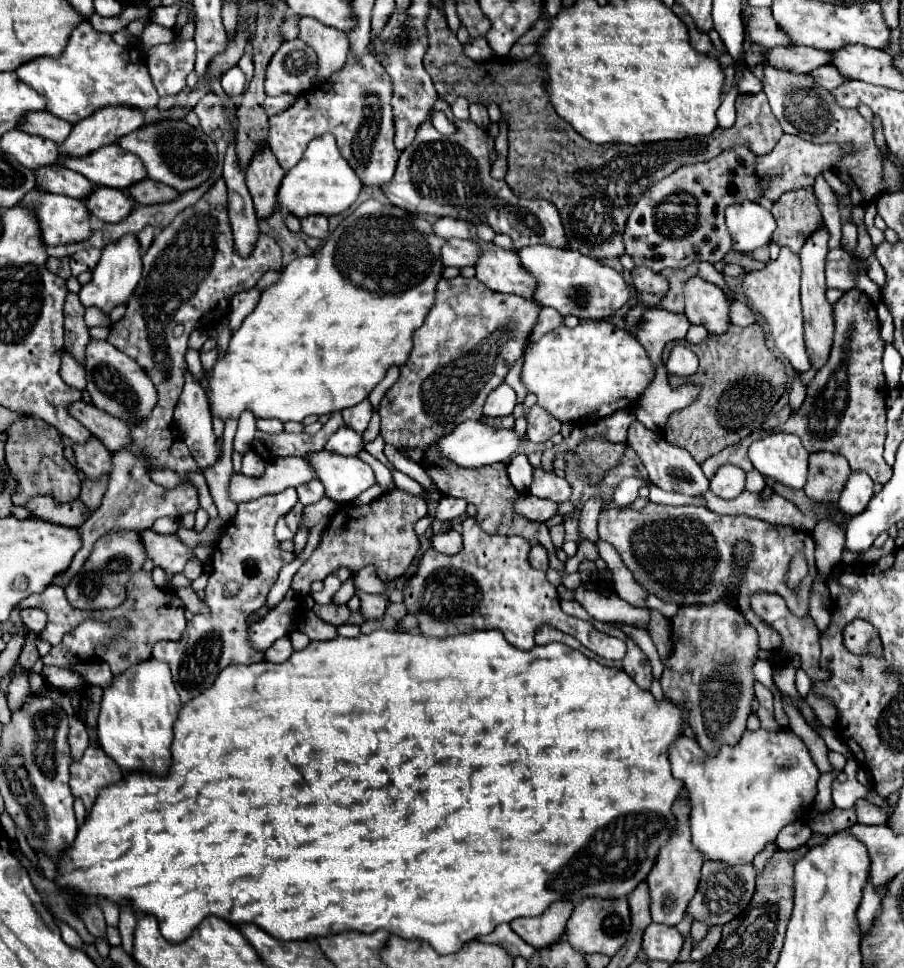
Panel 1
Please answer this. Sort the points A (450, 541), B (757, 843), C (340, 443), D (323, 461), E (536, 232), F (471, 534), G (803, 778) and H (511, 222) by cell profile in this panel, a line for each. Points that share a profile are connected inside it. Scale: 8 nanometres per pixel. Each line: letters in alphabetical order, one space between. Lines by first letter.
A
B G
C
D
E H
F

